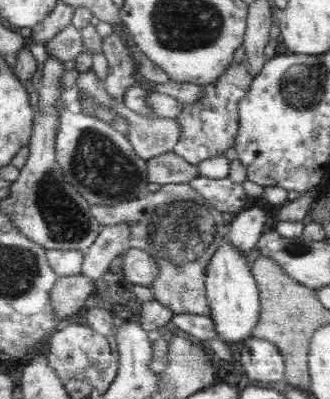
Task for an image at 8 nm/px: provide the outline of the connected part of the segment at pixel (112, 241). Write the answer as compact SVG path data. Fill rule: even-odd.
M128 223L103 225L101 235L96 242L86 249L83 269L88 278L96 282L99 278L106 277L107 270L115 258L126 252L131 237L131 228Z

